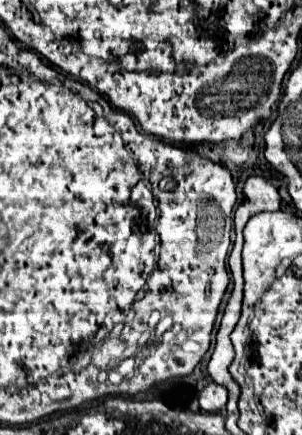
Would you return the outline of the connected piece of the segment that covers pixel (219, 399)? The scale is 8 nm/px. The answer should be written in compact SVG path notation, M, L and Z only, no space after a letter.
M209 383L199 393L199 405L207 413L223 413L227 405L227 389L217 383Z

